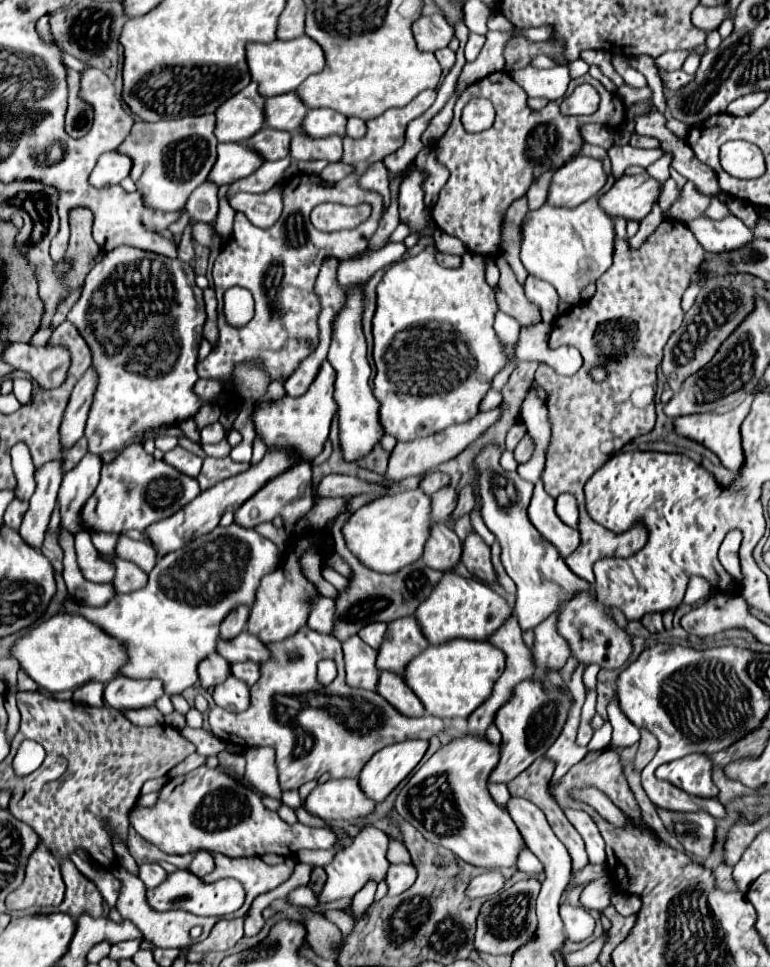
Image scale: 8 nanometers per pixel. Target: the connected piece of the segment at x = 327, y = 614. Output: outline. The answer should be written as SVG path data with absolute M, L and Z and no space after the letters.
M314 596L310 600L310 612L306 626L314 628L316 632L328 634L332 628L332 614L334 614L334 600L324 596Z

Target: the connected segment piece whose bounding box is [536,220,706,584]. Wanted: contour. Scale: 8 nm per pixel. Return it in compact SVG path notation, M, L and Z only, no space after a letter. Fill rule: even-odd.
M664 220L646 240L640 248L630 248L626 240L614 242L614 264L596 280L596 294L570 308L568 312L560 314L556 322L552 324L550 332L550 348L558 348L564 344L576 346L582 352L584 364L574 376L560 376L556 374L548 364L540 364L536 370L536 382L546 392L546 408L548 408L548 420L550 420L550 444L546 448L546 462L542 470L542 484L545 490L556 498L562 492L574 494L580 508L580 546L566 556L566 564L570 570L584 578L586 582L594 584L594 572L592 566L596 560L606 556L616 558L628 558L642 550L646 546L646 528L642 524L634 524L630 530L622 534L612 534L606 528L592 522L584 508L584 484L586 480L598 470L600 464L604 464L612 452L620 450L624 444L628 444L632 438L648 434L654 428L656 412L654 412L654 394L656 394L656 370L662 362L662 350L672 336L674 330L684 320L684 310L680 306L682 294L688 288L692 276L698 272L702 260L704 260L704 248L692 234L692 230L684 222L676 220ZM604 366L608 376L604 382L596 382L590 378L590 368Z

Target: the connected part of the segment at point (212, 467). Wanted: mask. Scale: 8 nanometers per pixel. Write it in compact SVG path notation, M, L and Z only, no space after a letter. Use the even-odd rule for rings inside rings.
M206 458L204 466L202 466L202 472L200 472L200 476L196 480L198 480L198 484L200 484L202 490L208 490L216 482L226 480L226 478L244 472L248 468L248 463L232 462L230 458L218 458L218 460Z

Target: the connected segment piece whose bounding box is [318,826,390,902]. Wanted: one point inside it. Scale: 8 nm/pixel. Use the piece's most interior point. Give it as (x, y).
(364, 859)

